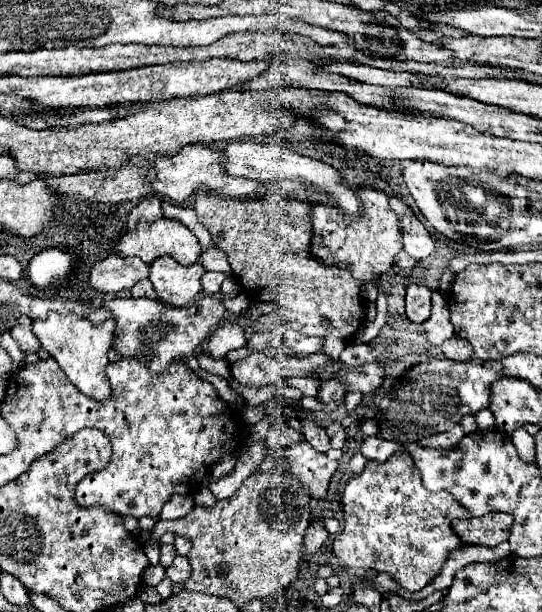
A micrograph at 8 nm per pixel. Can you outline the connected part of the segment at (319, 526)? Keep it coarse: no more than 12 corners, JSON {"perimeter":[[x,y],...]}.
{"perimeter":[[315,520],[305,534],[305,552],[317,556],[329,534]]}

